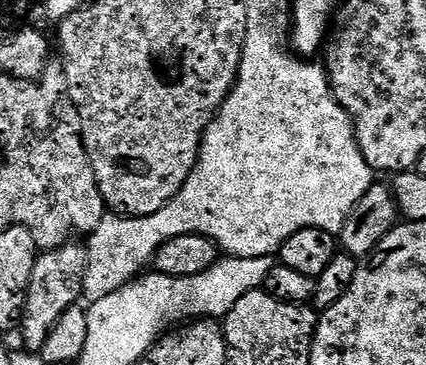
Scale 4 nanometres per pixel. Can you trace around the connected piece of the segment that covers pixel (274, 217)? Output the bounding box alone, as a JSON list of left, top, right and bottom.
[83,17,373,304]

